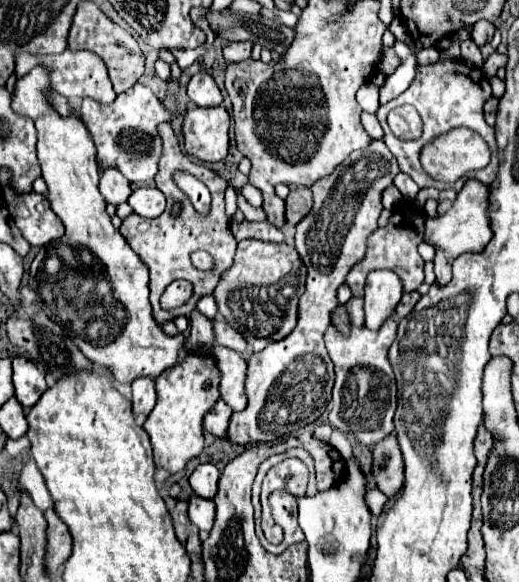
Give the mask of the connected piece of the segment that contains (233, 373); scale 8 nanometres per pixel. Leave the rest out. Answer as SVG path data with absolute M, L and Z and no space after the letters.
M213 344L211 356L215 358L217 370L221 372L221 382L219 382L221 398L233 410L243 410L247 406L247 396L243 390L247 362L235 350L229 350L229 348L219 346L219 344Z

